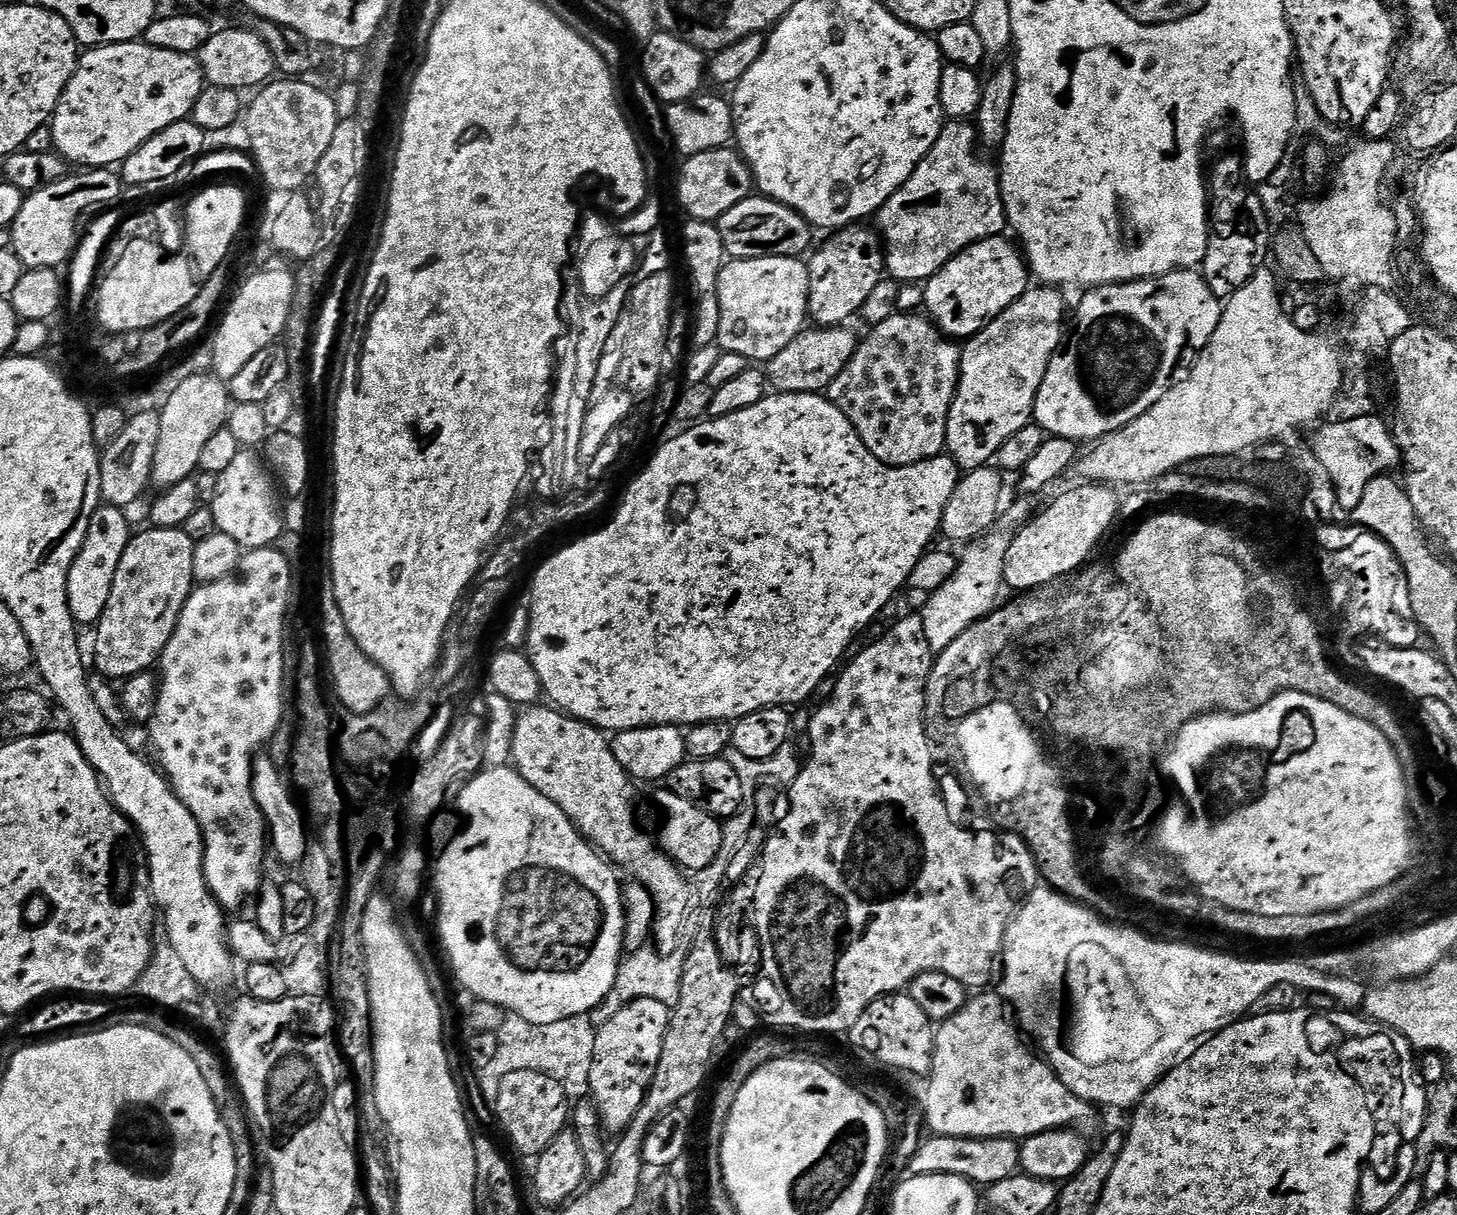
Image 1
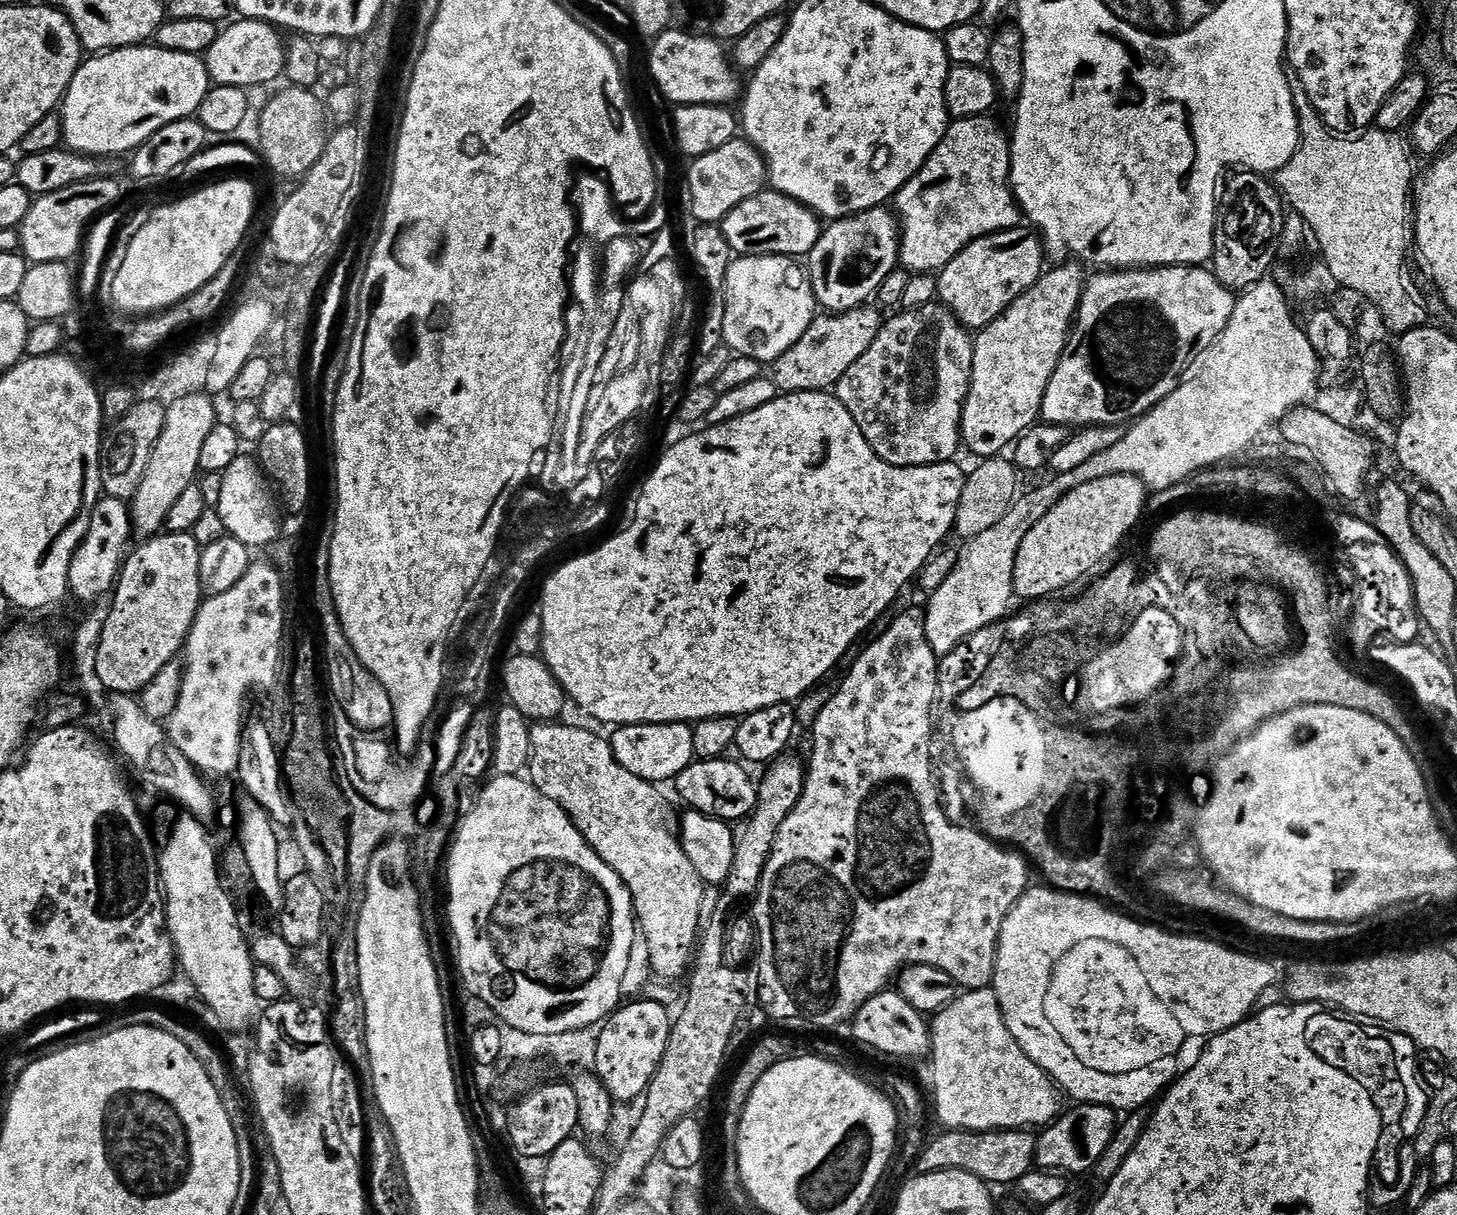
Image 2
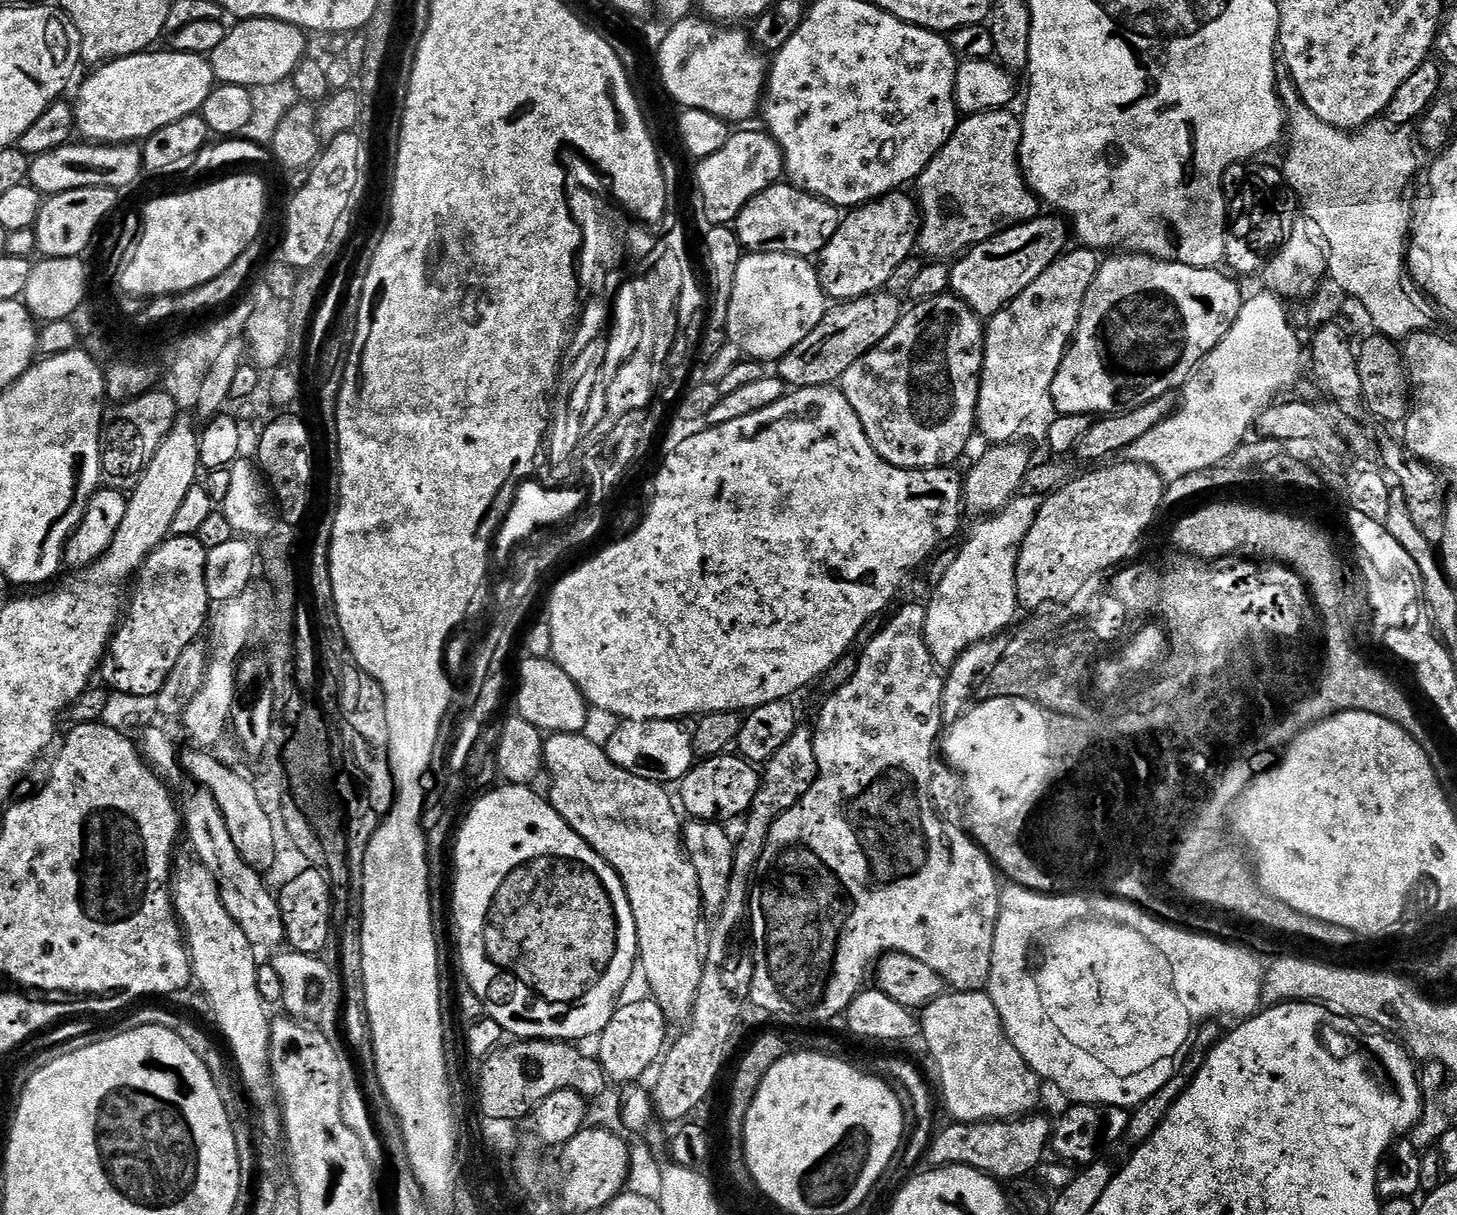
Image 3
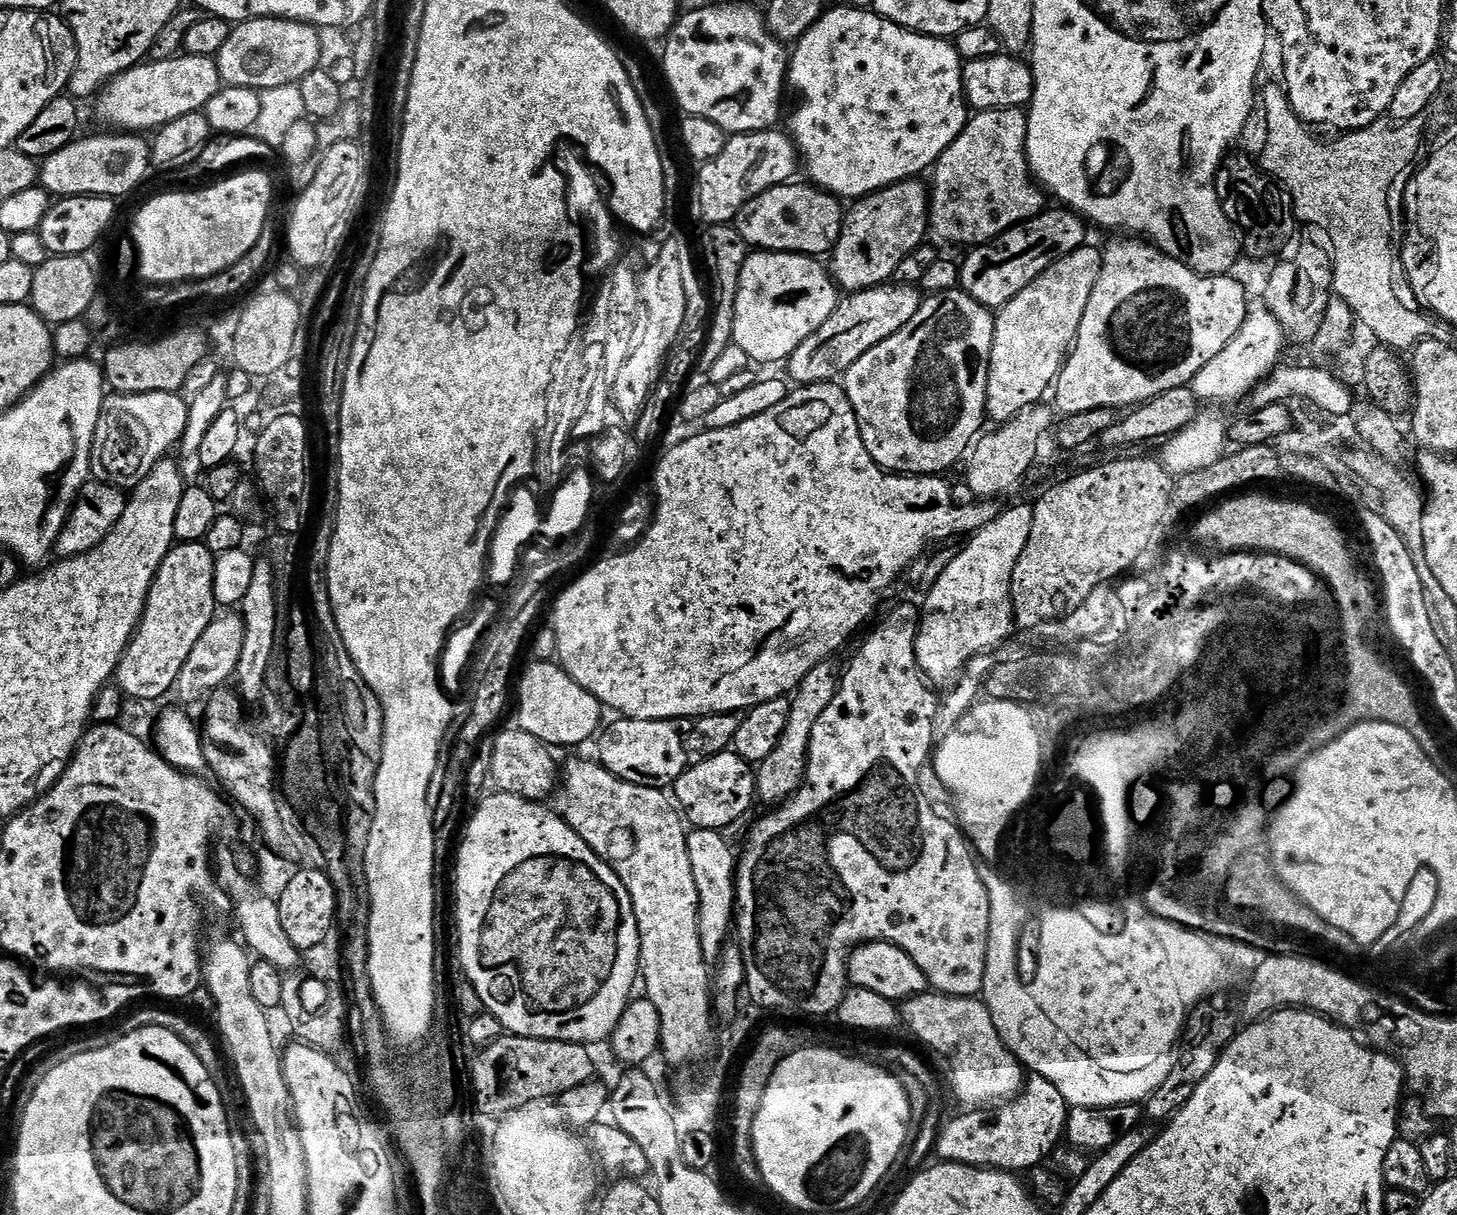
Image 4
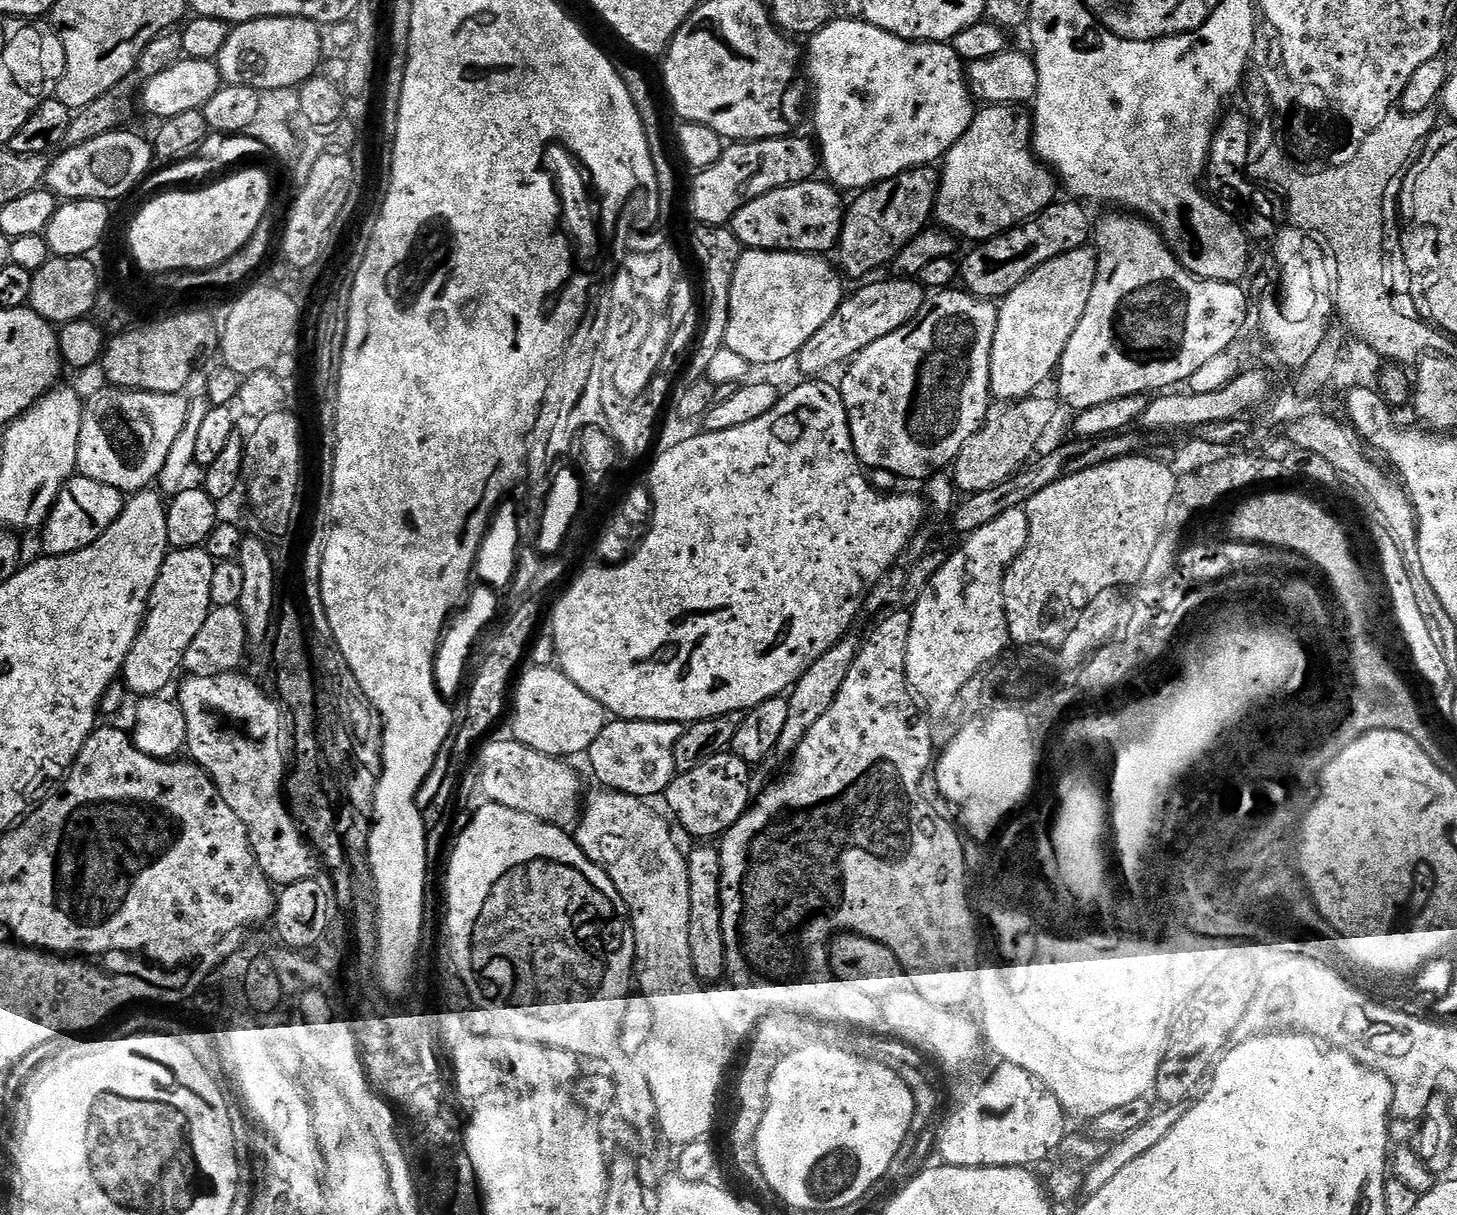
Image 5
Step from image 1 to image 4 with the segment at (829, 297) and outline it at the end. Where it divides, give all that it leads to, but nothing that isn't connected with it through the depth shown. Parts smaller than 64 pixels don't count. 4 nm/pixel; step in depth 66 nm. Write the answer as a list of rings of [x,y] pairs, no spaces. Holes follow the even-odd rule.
[[[920,178],[900,180],[851,205],[852,213],[847,213],[841,236],[830,251],[830,275],[845,293],[889,283],[894,270],[898,270],[898,262],[925,243],[930,232],[930,188],[922,181]]]

